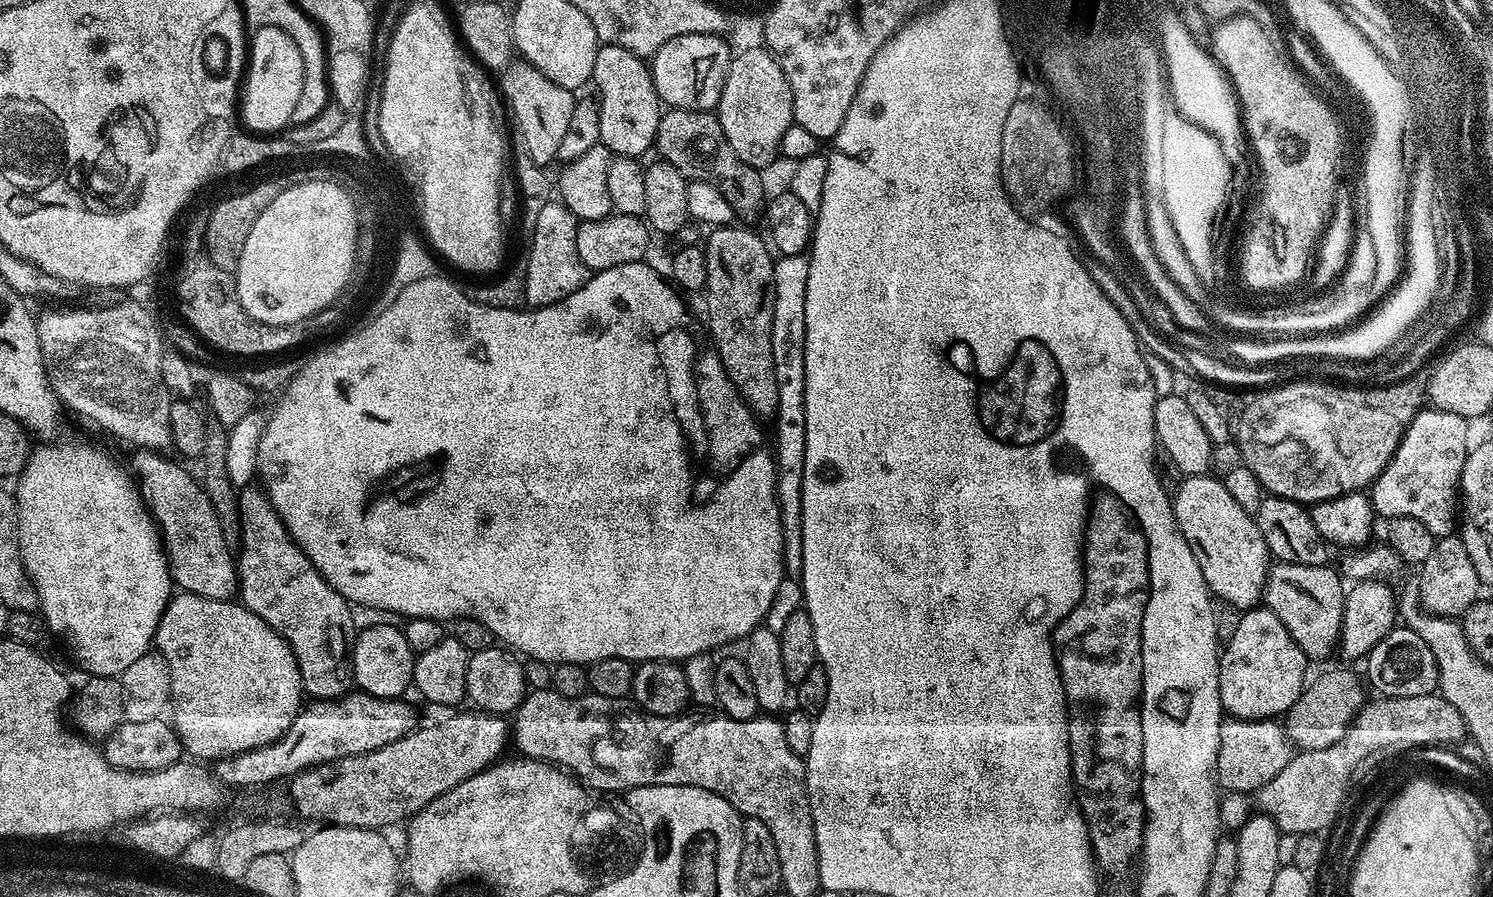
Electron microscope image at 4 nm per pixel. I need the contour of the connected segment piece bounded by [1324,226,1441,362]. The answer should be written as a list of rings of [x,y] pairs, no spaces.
[[[1417,226],[1410,230],[1406,271],[1399,283],[1392,288],[1387,299],[1375,311],[1335,334],[1326,334],[1328,344],[1324,346],[1328,346],[1328,358],[1341,356],[1344,360],[1363,362],[1370,353],[1384,348],[1388,340],[1393,340],[1400,329],[1404,328],[1404,325],[1408,324],[1421,308],[1424,308],[1424,304],[1428,304],[1428,296],[1432,296],[1432,288],[1436,288],[1436,251],[1441,248],[1435,231],[1428,236],[1431,230],[1433,229],[1428,226]]]

